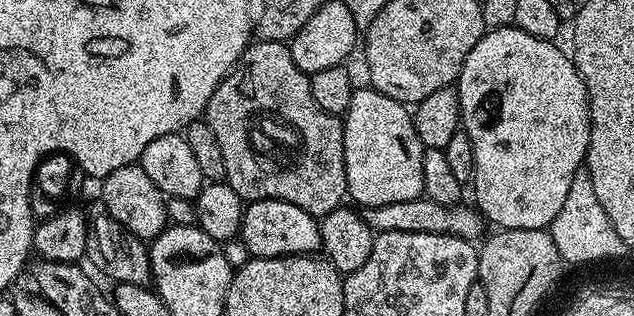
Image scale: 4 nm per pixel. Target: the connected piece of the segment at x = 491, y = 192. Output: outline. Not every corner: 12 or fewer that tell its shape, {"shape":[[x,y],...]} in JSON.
{"shape":[[511,24],[458,79],[493,227],[551,227],[590,144],[555,41]]}

